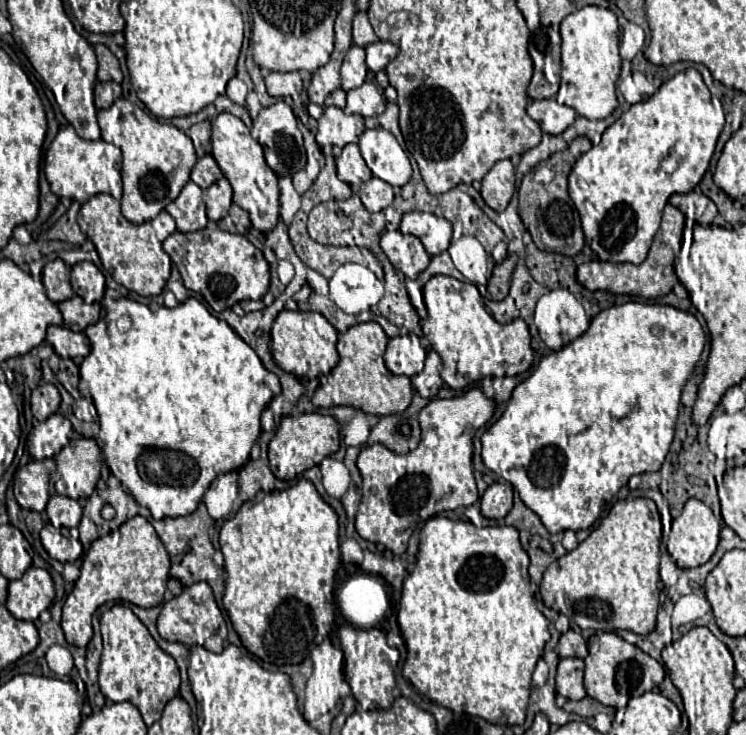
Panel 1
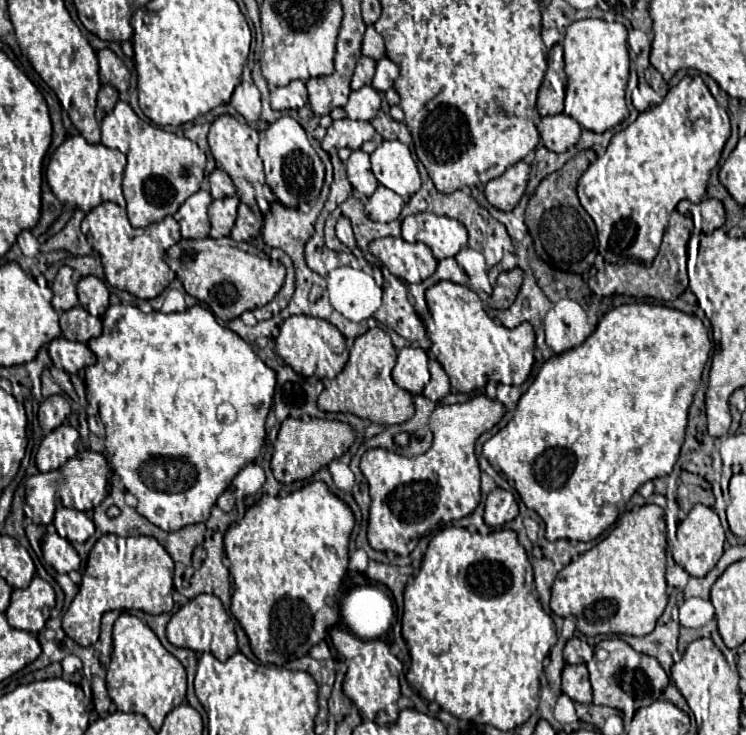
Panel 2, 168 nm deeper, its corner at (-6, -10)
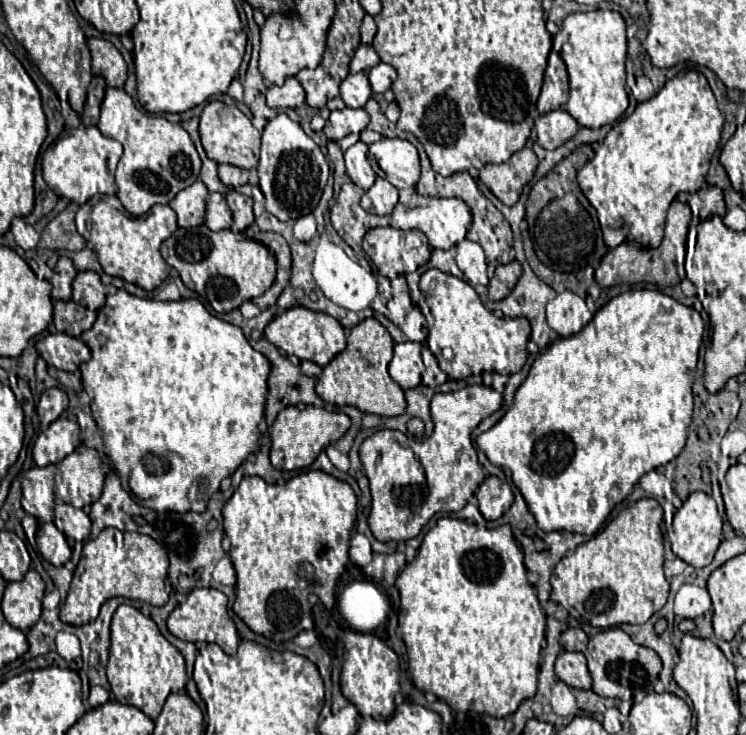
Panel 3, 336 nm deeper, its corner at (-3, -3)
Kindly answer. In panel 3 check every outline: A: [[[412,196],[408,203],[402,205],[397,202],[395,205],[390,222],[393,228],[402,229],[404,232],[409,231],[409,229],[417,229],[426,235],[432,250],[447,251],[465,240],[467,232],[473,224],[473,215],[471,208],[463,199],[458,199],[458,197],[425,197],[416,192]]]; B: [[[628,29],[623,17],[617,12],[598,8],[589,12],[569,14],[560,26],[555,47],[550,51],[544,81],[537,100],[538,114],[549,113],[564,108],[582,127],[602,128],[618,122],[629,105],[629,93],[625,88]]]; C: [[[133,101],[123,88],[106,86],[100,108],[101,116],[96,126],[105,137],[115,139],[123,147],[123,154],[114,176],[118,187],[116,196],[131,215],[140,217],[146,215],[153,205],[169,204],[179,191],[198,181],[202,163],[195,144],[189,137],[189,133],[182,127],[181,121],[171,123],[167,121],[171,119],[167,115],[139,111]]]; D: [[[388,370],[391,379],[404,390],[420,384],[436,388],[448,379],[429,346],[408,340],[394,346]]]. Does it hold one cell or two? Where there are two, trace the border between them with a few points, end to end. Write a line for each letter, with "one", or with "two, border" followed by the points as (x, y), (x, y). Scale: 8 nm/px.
A: one
B: two, border (554, 49), (564, 63), (567, 74), (569, 89), (564, 107)
C: one
D: two, border (423, 345), (421, 347), (421, 358), (424, 366), (421, 375), (422, 383)

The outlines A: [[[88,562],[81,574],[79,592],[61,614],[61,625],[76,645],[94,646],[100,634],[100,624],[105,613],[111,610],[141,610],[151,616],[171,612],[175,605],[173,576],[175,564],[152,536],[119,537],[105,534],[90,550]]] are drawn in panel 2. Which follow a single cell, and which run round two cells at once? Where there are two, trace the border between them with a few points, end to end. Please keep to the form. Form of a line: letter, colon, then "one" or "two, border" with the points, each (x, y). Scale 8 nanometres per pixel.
A: one

